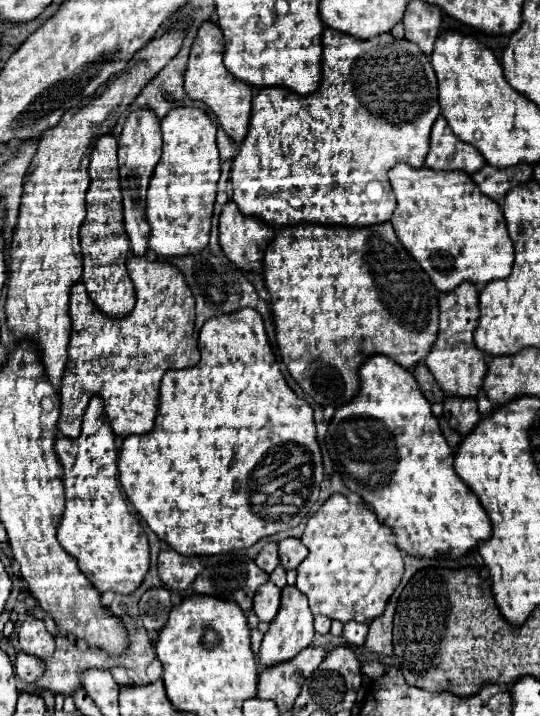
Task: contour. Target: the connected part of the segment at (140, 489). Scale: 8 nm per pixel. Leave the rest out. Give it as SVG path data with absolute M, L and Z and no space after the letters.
M240 309L228 315L218 315L208 319L204 327L200 329L198 337L202 359L192 369L182 371L168 371L160 383L160 397L158 397L158 415L156 423L150 433L144 435L128 435L124 439L120 457L118 457L118 479L122 483L122 489L126 497L130 499L132 507L140 517L148 523L148 527L166 541L172 549L176 549L180 555L220 555L234 549L248 549L256 541L274 535L278 531L290 529L300 525L300 521L310 513L310 507L318 501L320 483L324 479L324 467L322 467L322 453L320 445L316 441L316 425L312 419L312 407L300 399L288 385L280 371L280 365L274 359L274 353L270 349L262 317L254 309Z

